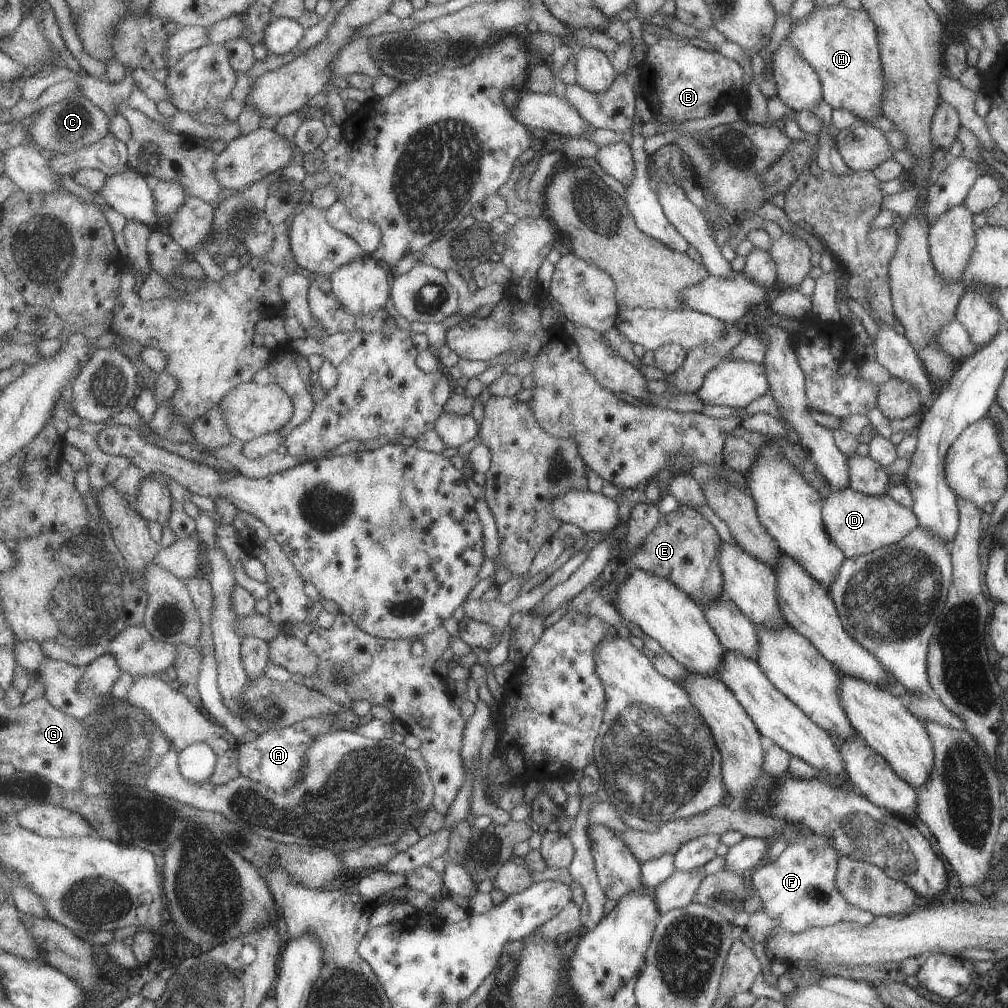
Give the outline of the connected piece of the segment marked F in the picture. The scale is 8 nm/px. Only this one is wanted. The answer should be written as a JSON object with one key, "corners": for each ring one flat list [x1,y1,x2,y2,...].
{"corners":[[804,828,802,838,792,842,772,864,756,867,752,874,752,885,758,891,764,908,750,915,745,927,747,934,758,945,762,945,776,928,790,932,802,932,812,926,831,926,838,922,870,924,874,914,850,906,836,884,840,854,834,848,834,838,814,834]]}

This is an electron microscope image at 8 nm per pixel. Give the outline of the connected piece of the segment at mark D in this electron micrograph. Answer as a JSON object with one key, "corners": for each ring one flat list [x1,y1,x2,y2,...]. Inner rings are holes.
{"corners":[[849,486,824,498,822,522,830,538,845,554,845,558,861,557,880,548,894,545,918,526,920,520,910,508,905,508,886,496,866,496]]}

